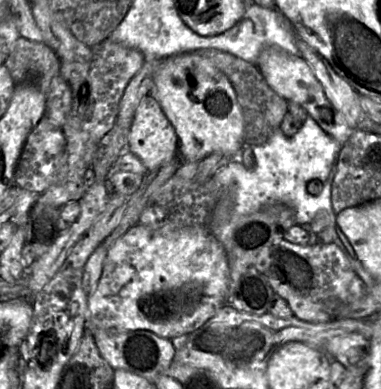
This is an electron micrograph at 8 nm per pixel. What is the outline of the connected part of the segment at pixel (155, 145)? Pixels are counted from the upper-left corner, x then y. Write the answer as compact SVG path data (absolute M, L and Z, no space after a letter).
M151 94L144 96L136 109L127 151L141 160L147 172L180 155L176 131Z

